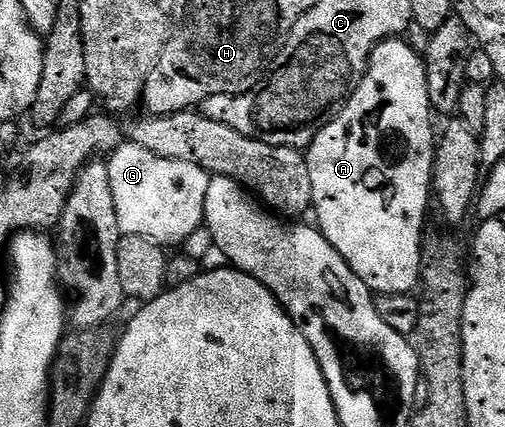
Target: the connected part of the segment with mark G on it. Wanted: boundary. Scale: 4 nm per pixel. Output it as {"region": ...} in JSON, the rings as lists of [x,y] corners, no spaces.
{"region":[[[131,143],[118,146],[115,153],[107,158],[107,163],[110,171],[110,191],[114,191],[114,211],[118,211],[121,234],[149,237],[165,247],[183,246],[188,237],[203,226],[206,187],[210,175],[202,167],[186,163],[182,159],[166,159],[162,155],[154,155],[154,151]]]}

